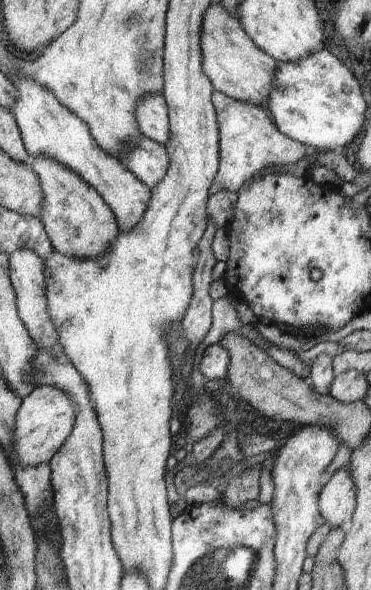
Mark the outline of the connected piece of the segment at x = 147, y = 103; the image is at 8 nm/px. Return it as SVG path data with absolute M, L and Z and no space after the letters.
M164 94L144 98L136 111L143 135L166 147L172 137L169 109Z

